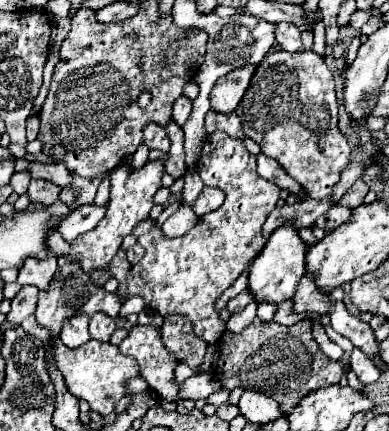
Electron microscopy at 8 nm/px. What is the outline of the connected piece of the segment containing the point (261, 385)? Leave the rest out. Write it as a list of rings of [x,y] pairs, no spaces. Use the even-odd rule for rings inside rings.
[[[254,319],[250,327],[242,333],[224,333],[218,343],[218,361],[214,367],[214,375],[222,383],[224,389],[242,387],[248,391],[260,391],[264,395],[272,395],[280,403],[284,415],[288,415],[304,395],[336,385],[344,369],[338,361],[332,361],[324,355],[318,343],[312,337],[312,327],[308,319],[298,321],[292,327],[284,327],[278,323],[262,323]]]

